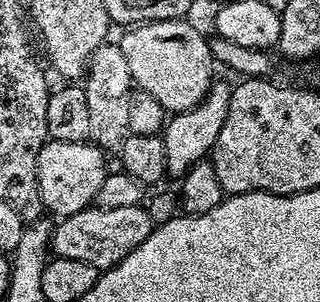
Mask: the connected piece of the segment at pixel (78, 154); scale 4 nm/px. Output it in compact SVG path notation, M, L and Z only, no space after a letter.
M46 140L37 156L39 195L46 210L60 219L90 208L96 202L99 187L103 187L103 179L107 176L105 159L107 153L94 143Z

